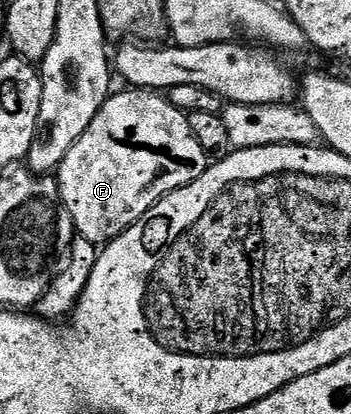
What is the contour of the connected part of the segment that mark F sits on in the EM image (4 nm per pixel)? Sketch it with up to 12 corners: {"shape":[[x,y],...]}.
{"shape":[[109,95],[56,177],[101,248],[208,156],[169,97]]}

